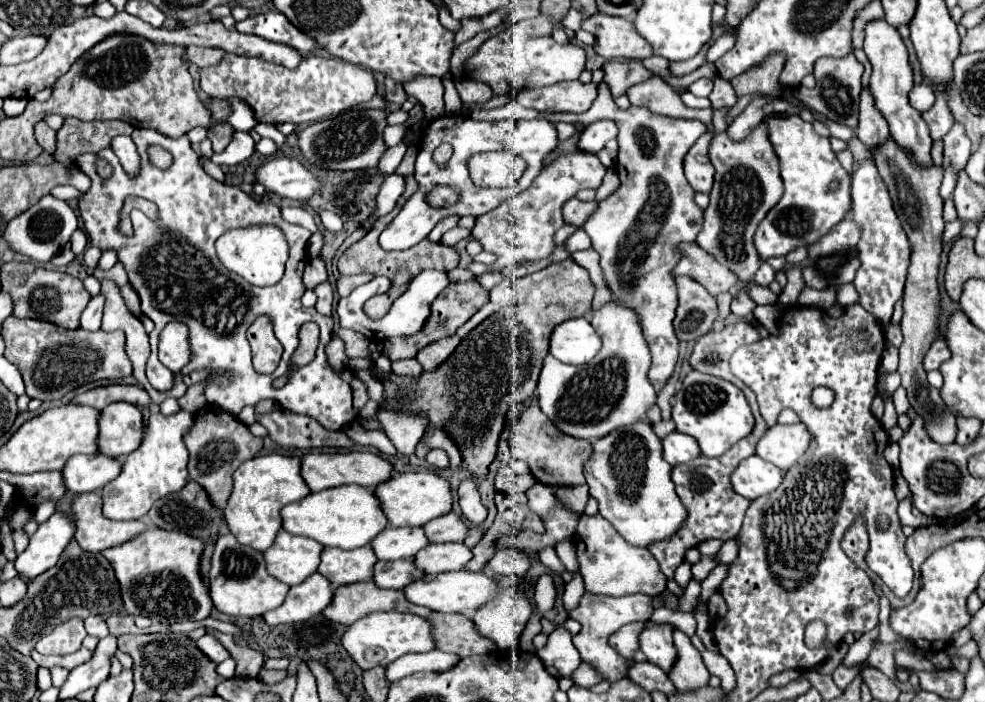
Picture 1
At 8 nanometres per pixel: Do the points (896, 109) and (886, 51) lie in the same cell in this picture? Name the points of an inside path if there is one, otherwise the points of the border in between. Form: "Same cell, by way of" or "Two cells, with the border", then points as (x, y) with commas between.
Same cell, by way of (888, 81)

